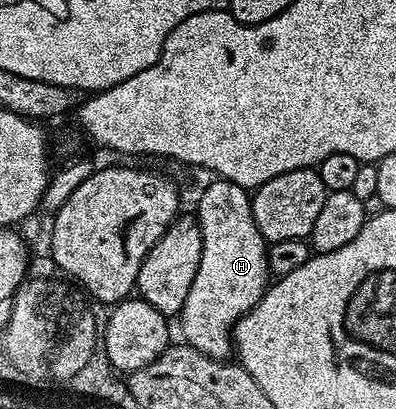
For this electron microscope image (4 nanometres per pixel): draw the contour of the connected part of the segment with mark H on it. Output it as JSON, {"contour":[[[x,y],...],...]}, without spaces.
{"contour":[[[211,179],[199,197],[197,210],[201,227],[201,267],[197,267],[197,275],[193,278],[193,287],[189,287],[189,295],[185,298],[185,307],[177,315],[179,329],[183,332],[182,340],[201,351],[214,361],[230,358],[233,353],[233,330],[236,323],[248,311],[254,309],[267,291],[269,270],[267,268],[267,247],[269,242],[263,238],[251,210],[251,193],[242,189],[237,183],[222,179]]]}

